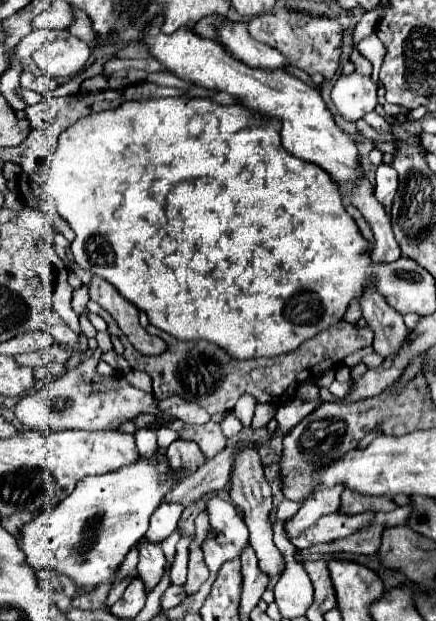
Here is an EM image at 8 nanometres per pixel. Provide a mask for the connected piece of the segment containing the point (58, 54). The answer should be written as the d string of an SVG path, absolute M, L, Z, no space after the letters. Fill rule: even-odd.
M67 32L63 34L63 38L45 42L33 54L33 60L47 76L57 80L67 80L81 72L89 54L91 54L91 48L87 46L87 42Z

